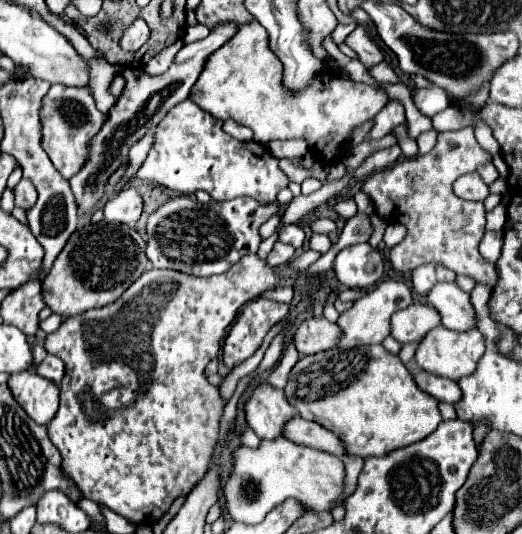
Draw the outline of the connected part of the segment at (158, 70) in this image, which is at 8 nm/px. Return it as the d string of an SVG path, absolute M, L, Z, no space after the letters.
M177 40L171 48L165 48L163 52L159 52L157 56L153 56L145 66L143 66L143 70L149 74L151 72L151 76L155 76L155 74L163 74L169 69L171 66L171 60L173 60L173 56L175 56L175 52L179 50L183 46L183 40Z

